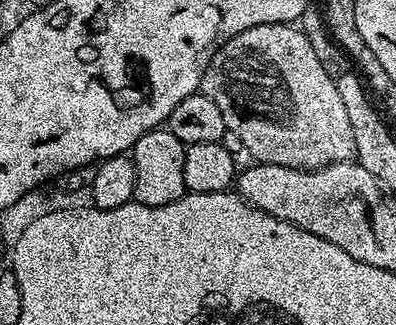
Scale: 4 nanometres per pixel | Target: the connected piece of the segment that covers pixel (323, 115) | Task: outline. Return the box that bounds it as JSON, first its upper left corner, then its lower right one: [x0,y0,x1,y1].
[200,22,356,170]

